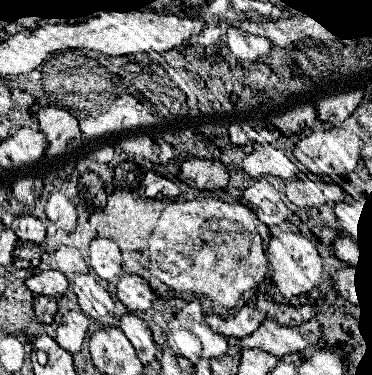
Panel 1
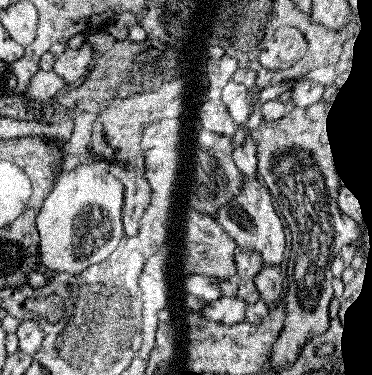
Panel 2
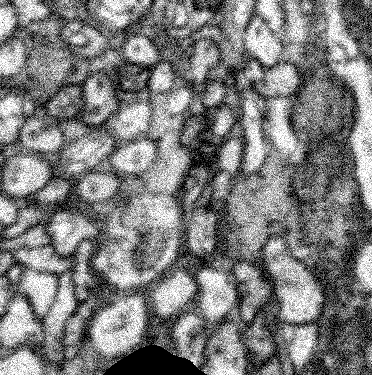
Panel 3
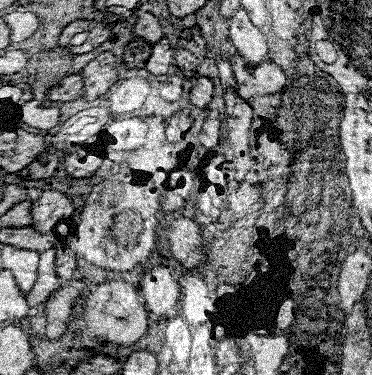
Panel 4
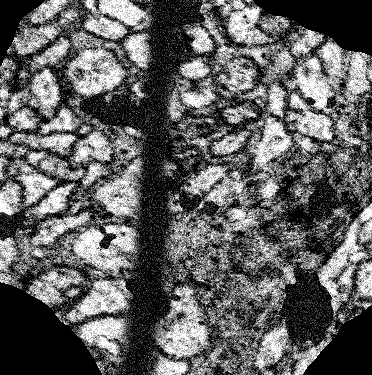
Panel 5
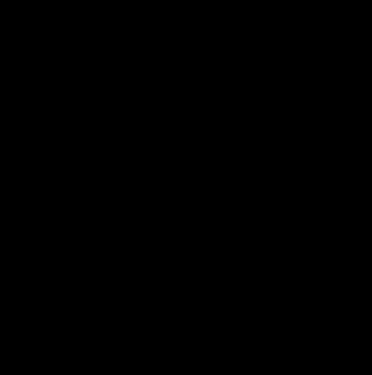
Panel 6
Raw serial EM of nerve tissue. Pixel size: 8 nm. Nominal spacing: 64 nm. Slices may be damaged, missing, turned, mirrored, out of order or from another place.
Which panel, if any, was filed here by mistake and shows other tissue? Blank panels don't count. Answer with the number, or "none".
2

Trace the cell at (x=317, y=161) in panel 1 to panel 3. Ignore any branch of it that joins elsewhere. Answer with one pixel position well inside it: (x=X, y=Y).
(x=228, y=359)

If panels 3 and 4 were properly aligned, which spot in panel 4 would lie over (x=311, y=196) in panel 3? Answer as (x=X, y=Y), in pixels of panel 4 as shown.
(x=302, y=201)

